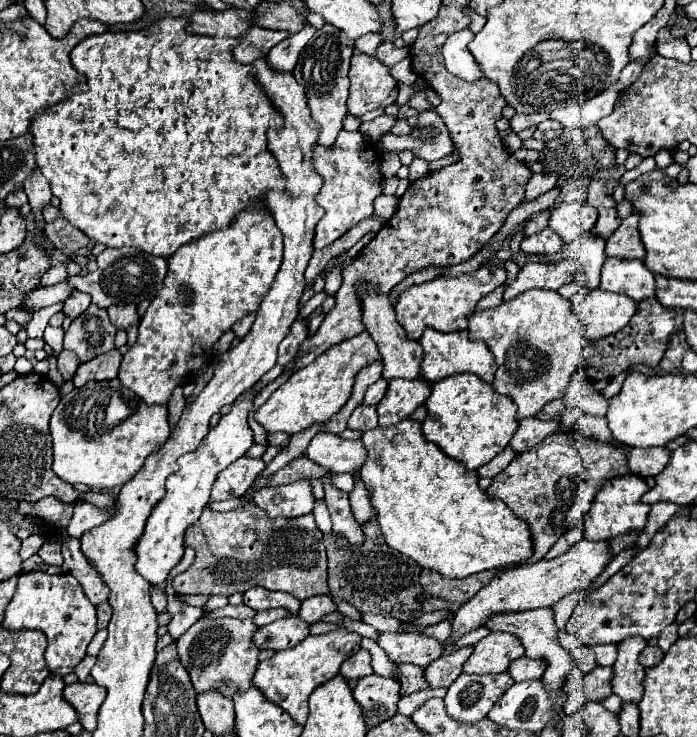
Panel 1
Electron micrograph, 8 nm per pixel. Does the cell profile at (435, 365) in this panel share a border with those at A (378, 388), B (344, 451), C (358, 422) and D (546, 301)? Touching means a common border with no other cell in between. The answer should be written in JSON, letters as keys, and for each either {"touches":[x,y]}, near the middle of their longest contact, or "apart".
{"A":"apart","B":"apart","C":"apart","D":{"touches":[488,348]}}

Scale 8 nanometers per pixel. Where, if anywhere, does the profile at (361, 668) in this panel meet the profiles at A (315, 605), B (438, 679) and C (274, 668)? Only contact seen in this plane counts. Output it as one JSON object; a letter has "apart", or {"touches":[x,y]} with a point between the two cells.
{"A":"apart","B":"apart","C":{"touches":[348,658]}}

